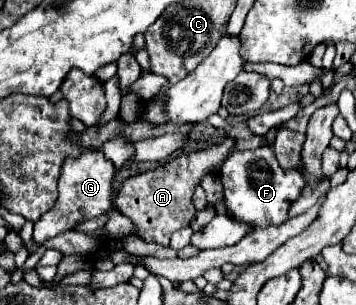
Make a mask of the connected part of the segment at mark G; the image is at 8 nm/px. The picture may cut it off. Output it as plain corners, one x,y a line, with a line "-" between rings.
85,150
85,154
79,160
67,160
63,164
63,172
59,178
59,198
55,202
55,206
43,214
43,218
39,222
35,222
33,228
33,242
35,244
43,244
45,240
67,232
67,230
75,230
77,224
97,218
105,212
109,212
113,208
113,176
115,176
115,168
109,160
105,160
103,152
91,152

